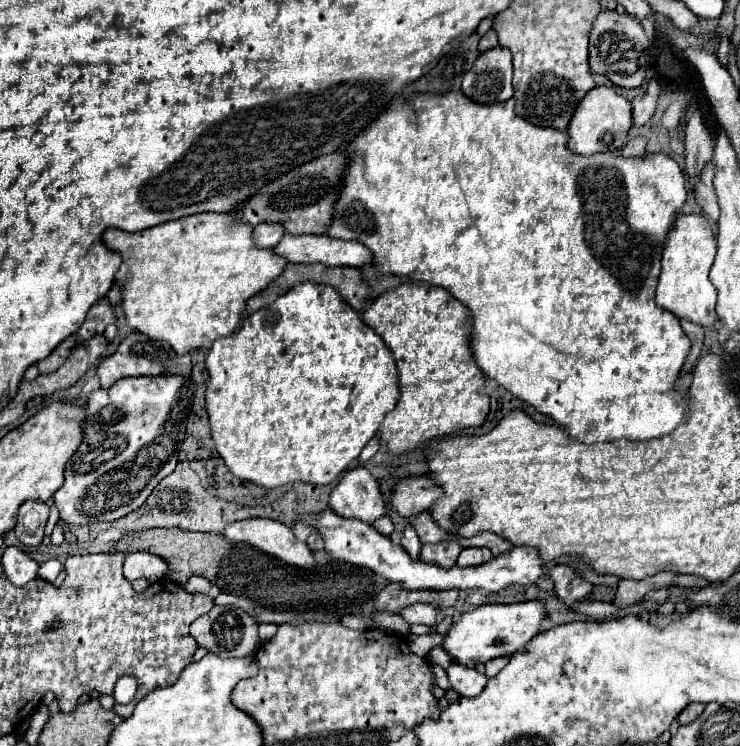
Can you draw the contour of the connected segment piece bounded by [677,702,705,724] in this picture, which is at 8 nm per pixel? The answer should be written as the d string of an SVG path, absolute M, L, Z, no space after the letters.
M695 702L695 704L689 704L681 714L679 714L679 722L681 724L689 724L691 720L695 720L701 712L703 712L703 708L705 708L705 704L699 704L699 702Z

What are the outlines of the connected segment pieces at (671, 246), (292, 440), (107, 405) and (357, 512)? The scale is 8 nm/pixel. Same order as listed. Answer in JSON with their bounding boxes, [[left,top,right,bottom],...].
[[657,214,717,326],[207,282,399,488],[55,376,195,524],[329,468,387,524]]

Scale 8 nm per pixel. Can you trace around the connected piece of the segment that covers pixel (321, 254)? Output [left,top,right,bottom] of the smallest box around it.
[273,234,371,266]

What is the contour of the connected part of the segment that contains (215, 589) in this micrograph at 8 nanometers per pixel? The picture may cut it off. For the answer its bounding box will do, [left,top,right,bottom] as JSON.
[187,576,219,598]

